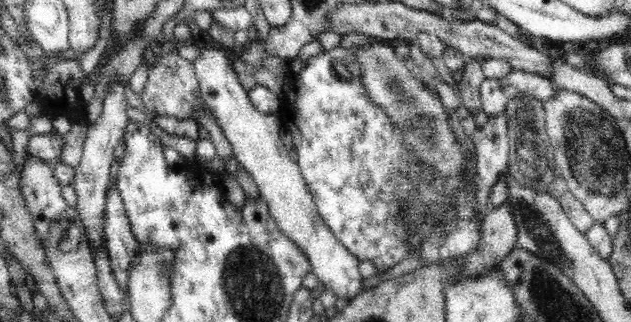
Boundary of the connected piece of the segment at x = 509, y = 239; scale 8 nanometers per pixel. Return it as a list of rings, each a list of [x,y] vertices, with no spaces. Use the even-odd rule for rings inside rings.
[[[506,200],[490,208],[482,219],[483,241],[479,245],[479,253],[467,259],[467,265],[463,267],[466,275],[479,275],[489,264],[506,258],[517,245],[518,226],[511,207],[513,202]]]

